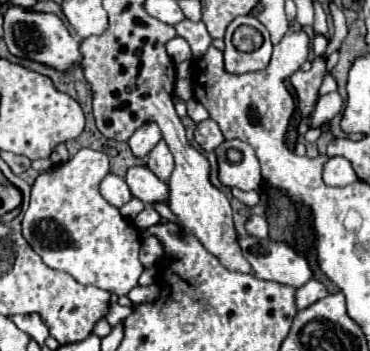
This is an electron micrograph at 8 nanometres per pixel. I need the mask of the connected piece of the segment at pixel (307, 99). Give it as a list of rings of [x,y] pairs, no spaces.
[[[316,58],[312,62],[312,68],[308,72],[302,72],[298,70],[294,76],[292,76],[292,86],[296,88],[298,92],[298,100],[300,100],[300,112],[302,112],[302,124],[298,128],[300,134],[304,134],[308,130],[308,124],[306,124],[306,114],[312,112],[316,100],[318,100],[318,88],[322,84],[322,78],[326,76],[326,64],[324,64],[324,58]]]

